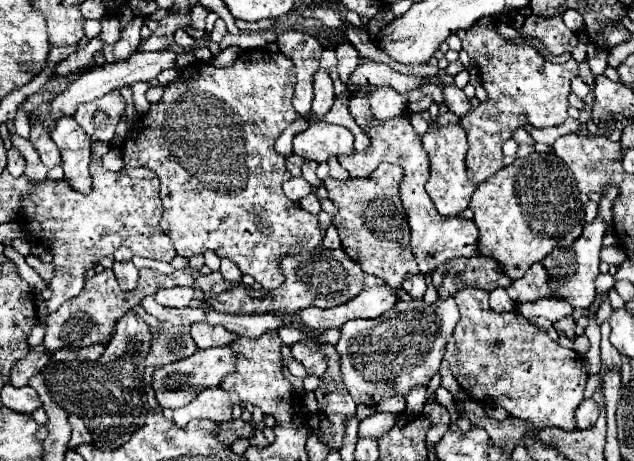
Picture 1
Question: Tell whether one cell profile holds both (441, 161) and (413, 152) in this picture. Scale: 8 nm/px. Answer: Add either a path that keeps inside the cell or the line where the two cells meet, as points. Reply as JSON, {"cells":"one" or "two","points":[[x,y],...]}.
{"cells":"two","points":[[421,137],[424,150],[428,153],[431,164],[430,177],[425,185],[426,192],[432,199],[436,210],[442,216],[460,215]]}

